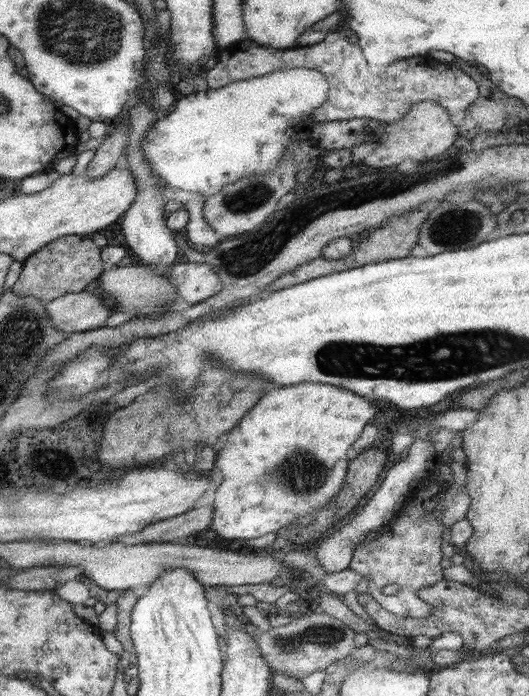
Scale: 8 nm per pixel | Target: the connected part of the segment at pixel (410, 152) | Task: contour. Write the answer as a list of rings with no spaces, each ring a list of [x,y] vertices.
[[[425,100],[414,104],[404,117],[386,123],[386,126],[380,121],[367,118],[318,122],[312,128],[310,143],[324,148],[325,151],[349,151],[353,162],[363,162],[372,168],[385,170],[388,167],[396,167],[406,158],[418,163],[438,158],[454,145],[458,145],[458,142],[461,143],[460,133],[461,129],[451,122],[446,108],[431,100]]]

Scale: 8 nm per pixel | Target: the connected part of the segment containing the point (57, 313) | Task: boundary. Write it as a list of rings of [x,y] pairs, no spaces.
[[[90,291],[66,293],[46,303],[45,307],[54,327],[67,336],[102,327],[113,314],[109,301]]]

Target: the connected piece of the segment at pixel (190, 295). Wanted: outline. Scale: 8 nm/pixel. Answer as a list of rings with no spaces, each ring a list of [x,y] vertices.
[[[174,262],[174,266],[166,271],[174,280],[178,296],[182,296],[190,306],[222,291],[222,280],[210,264]]]

